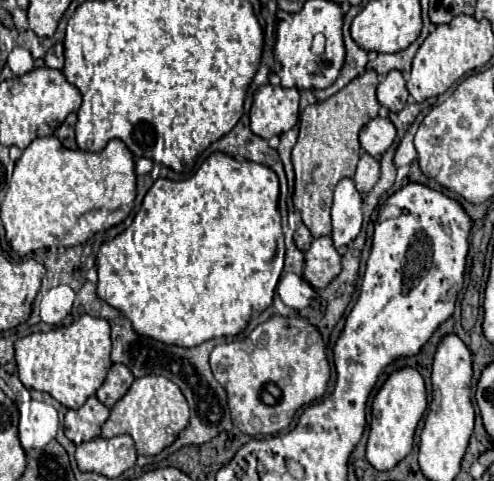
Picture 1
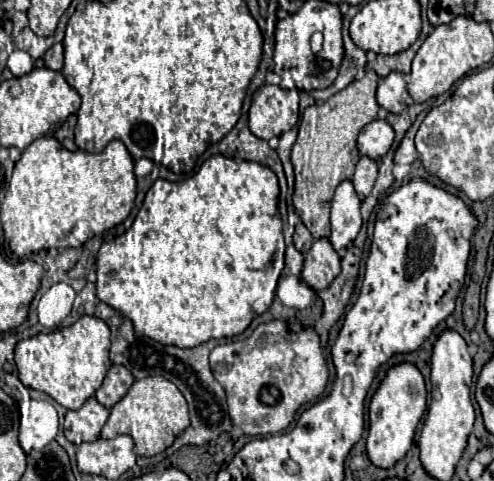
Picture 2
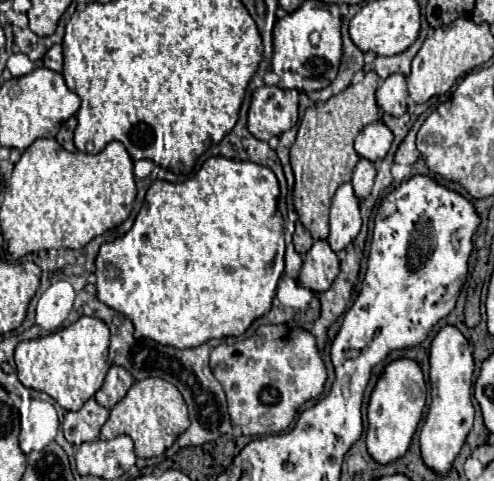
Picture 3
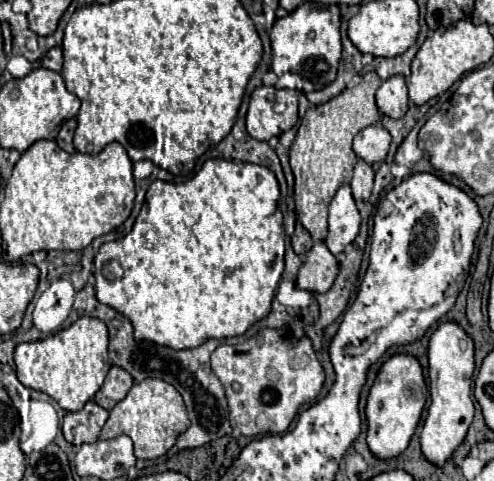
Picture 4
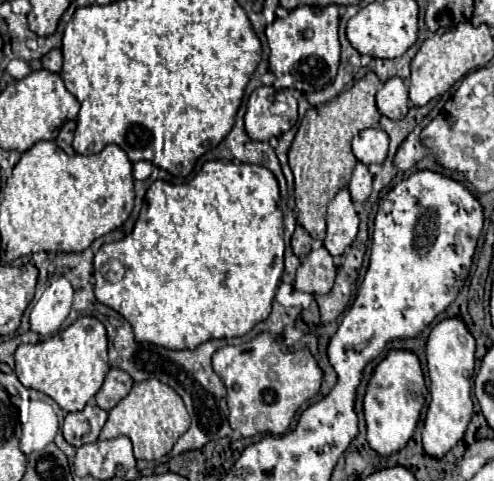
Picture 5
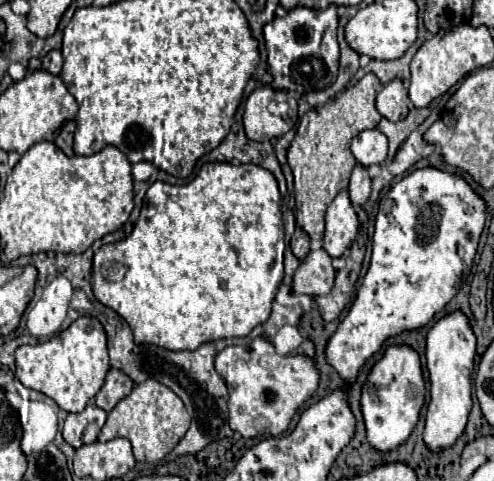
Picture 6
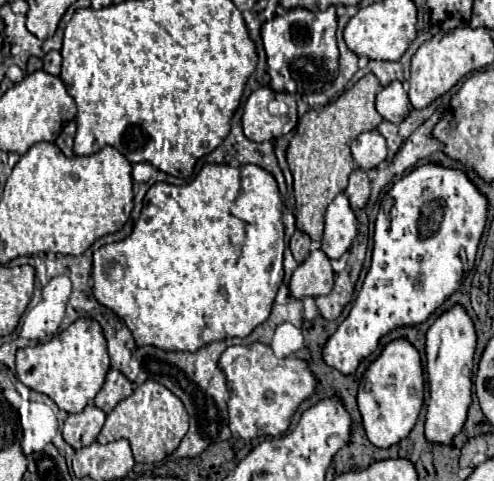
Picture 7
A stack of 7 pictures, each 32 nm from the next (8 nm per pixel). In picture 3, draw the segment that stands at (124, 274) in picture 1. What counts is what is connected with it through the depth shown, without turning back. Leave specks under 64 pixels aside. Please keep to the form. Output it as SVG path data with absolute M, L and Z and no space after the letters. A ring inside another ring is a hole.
M214 156L208 158L202 168L196 172L194 178L188 178L186 182L166 182L166 180L156 180L144 198L144 204L134 220L134 226L114 242L104 242L100 246L100 252L96 256L96 290L98 290L98 300L108 304L110 308L122 312L128 316L134 324L134 336L136 338L150 338L158 344L164 346L174 346L174 348L196 348L212 338L228 338L228 336L240 336L248 330L248 326L264 316L270 310L272 298L276 294L276 284L284 272L285 240L284 228L282 228L282 214L278 212L278 180L276 174L260 164L254 162L242 162L242 160L228 160L224 156Z

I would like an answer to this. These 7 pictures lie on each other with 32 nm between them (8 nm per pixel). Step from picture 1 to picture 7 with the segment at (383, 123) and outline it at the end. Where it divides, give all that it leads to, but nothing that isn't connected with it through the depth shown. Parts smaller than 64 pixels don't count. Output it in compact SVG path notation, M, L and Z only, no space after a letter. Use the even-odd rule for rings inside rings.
M370 130L370 132L362 132L358 138L352 140L350 144L352 148L352 156L356 160L356 166L360 166L362 170L370 170L372 166L378 166L386 160L386 140L384 136L380 136L378 130Z

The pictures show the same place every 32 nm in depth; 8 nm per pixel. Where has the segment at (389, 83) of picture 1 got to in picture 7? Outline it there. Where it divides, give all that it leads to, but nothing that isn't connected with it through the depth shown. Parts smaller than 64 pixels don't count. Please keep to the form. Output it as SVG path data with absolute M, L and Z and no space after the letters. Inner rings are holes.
M394 80L388 86L384 86L384 90L380 90L380 94L376 96L376 110L382 114L382 118L394 124L402 122L408 116L410 102L406 90L402 88L402 82Z

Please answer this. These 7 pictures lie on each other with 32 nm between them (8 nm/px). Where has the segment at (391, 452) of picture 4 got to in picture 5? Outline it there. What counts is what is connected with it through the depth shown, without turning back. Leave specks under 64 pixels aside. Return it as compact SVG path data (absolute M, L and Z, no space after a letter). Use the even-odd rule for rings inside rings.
M392 350L374 370L364 396L364 418L368 430L368 444L380 456L390 456L402 450L412 438L420 412L426 404L426 384L422 366L416 354L406 350Z

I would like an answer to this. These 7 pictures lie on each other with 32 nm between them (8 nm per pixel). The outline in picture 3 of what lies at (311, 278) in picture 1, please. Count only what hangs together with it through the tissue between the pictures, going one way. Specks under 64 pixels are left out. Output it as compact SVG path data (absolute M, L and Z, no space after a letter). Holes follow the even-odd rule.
M316 240L304 258L304 264L298 276L300 284L314 292L324 292L332 286L338 274L340 274L338 256L332 252L326 240Z

